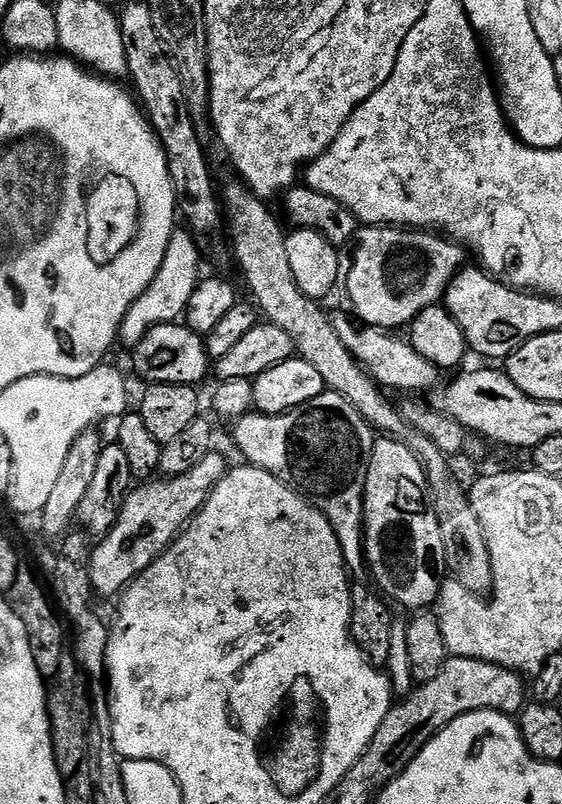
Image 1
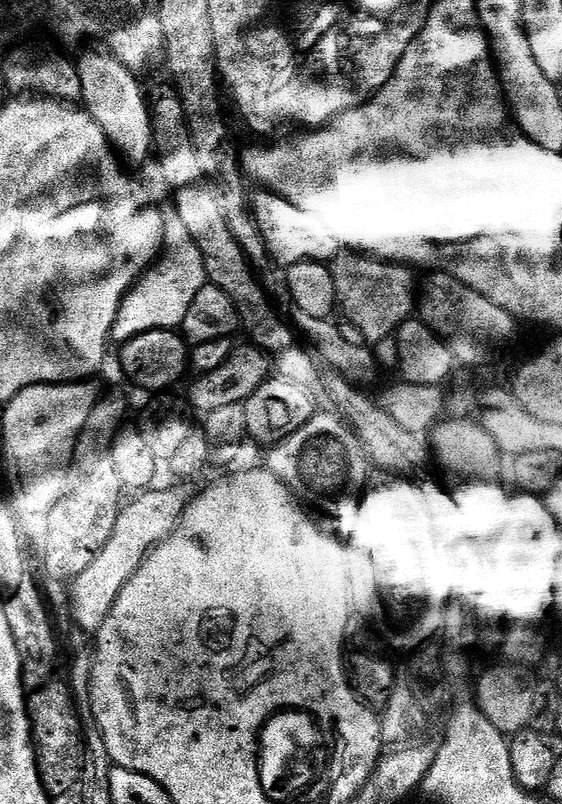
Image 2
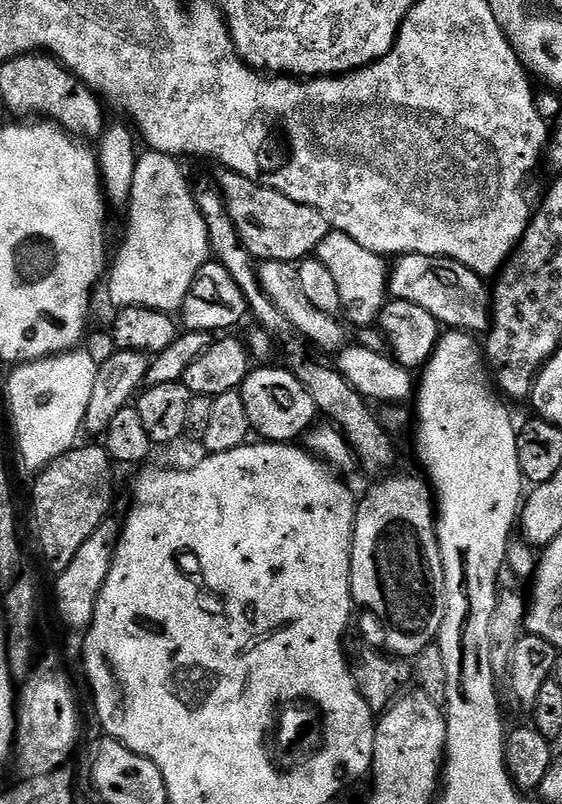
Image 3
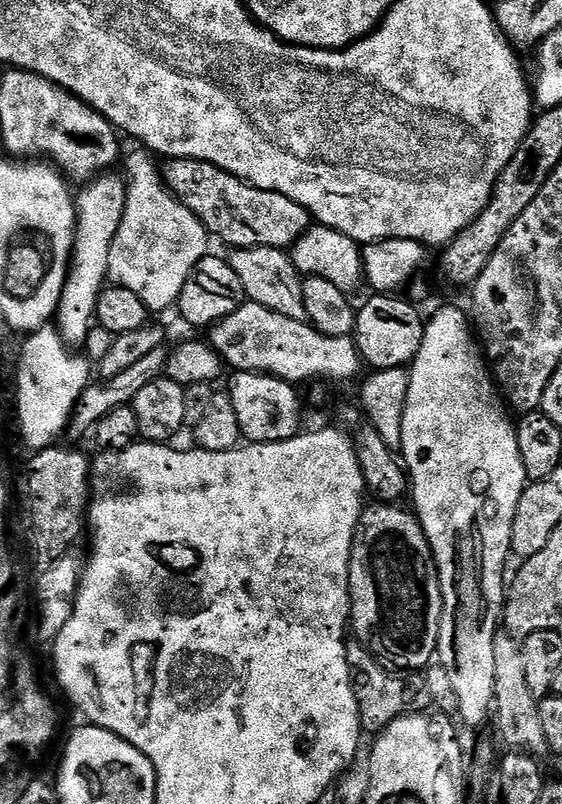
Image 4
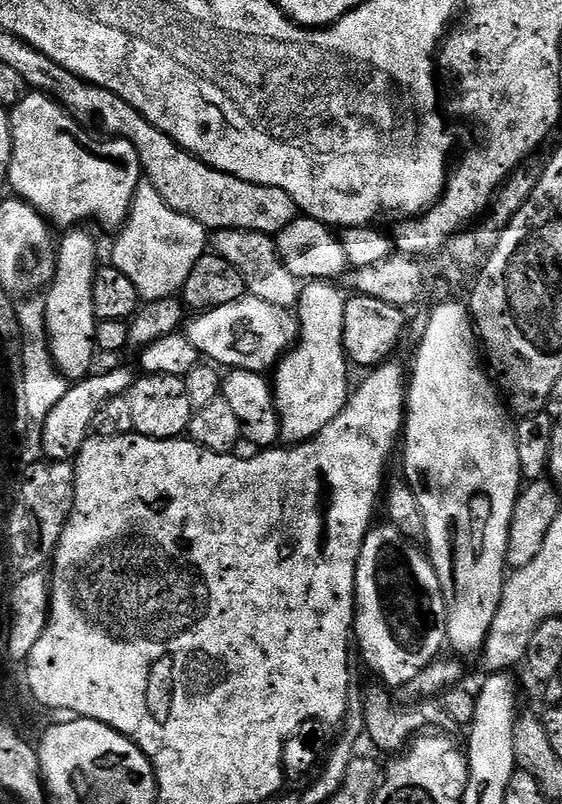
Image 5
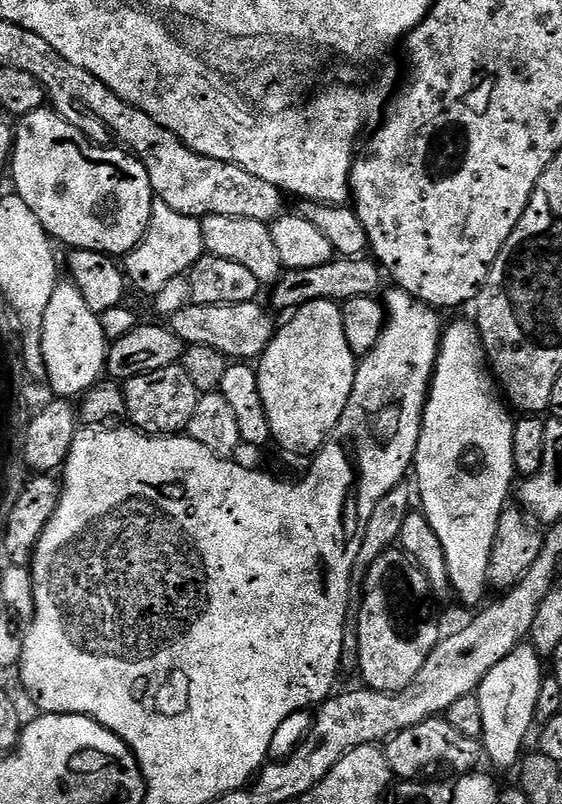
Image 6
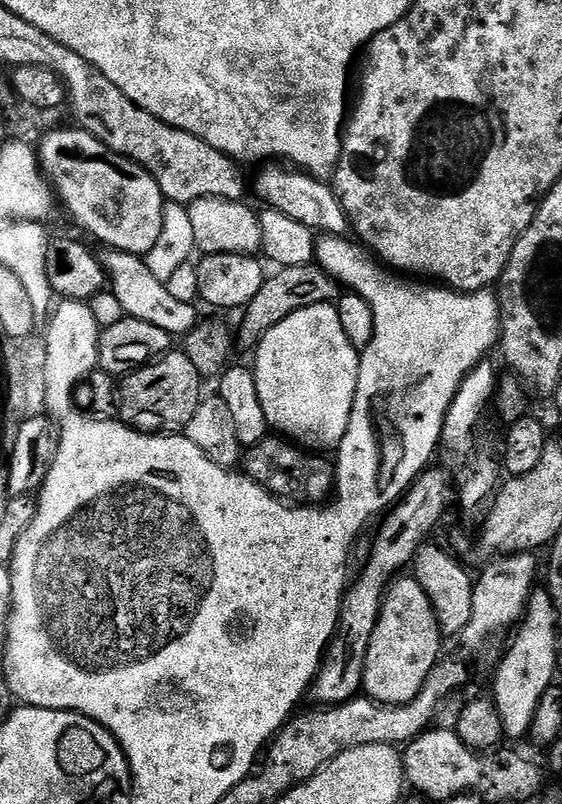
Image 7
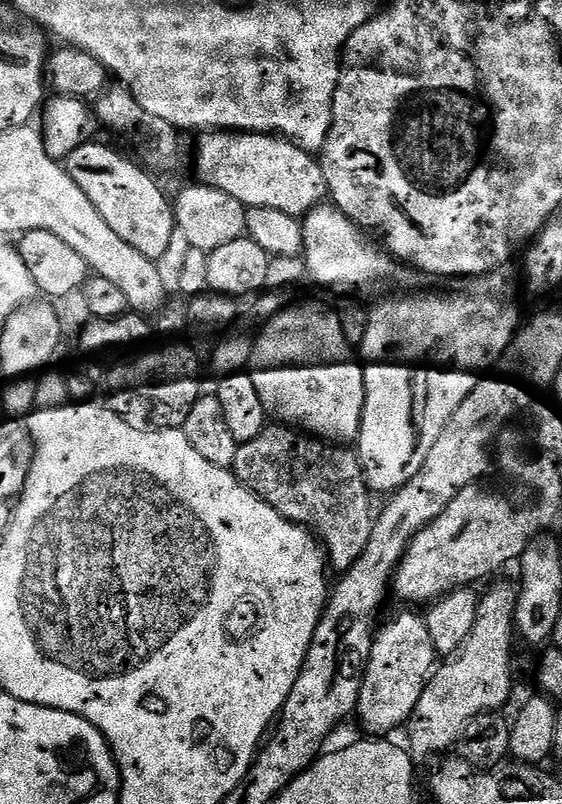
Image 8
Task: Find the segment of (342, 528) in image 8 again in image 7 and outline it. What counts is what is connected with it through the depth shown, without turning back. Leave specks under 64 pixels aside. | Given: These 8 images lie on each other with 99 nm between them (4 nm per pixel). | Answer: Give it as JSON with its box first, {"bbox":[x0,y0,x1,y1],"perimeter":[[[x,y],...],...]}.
{"bbox":[242,434,336,502],"perimeter":[[[269,434],[251,445],[242,456],[243,471],[274,496],[297,496],[300,502],[324,502],[333,495],[336,486],[336,469],[331,459],[305,450],[287,438]]]}

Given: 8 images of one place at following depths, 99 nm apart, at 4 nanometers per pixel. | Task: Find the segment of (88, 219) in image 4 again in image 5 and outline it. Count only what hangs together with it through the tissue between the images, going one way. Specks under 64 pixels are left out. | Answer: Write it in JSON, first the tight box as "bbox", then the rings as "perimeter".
{"bbox":[42,230,97,368],"perimeter":[[[72,230],[58,244],[56,258],[56,278],[54,286],[47,289],[42,303],[46,310],[48,323],[48,345],[52,357],[56,359],[56,367],[88,368],[92,364],[92,355],[97,355],[96,347],[96,311],[94,310],[94,294],[92,293],[92,277],[94,263],[91,256],[96,252],[96,244],[84,230]]]}

